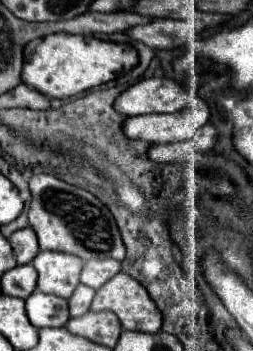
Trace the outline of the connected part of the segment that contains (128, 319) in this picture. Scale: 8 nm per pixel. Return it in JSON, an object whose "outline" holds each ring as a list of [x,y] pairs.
{"outline":[[[118,272],[96,292],[92,310],[114,312],[124,330],[156,334],[162,328],[162,314],[146,288],[124,272]]]}

